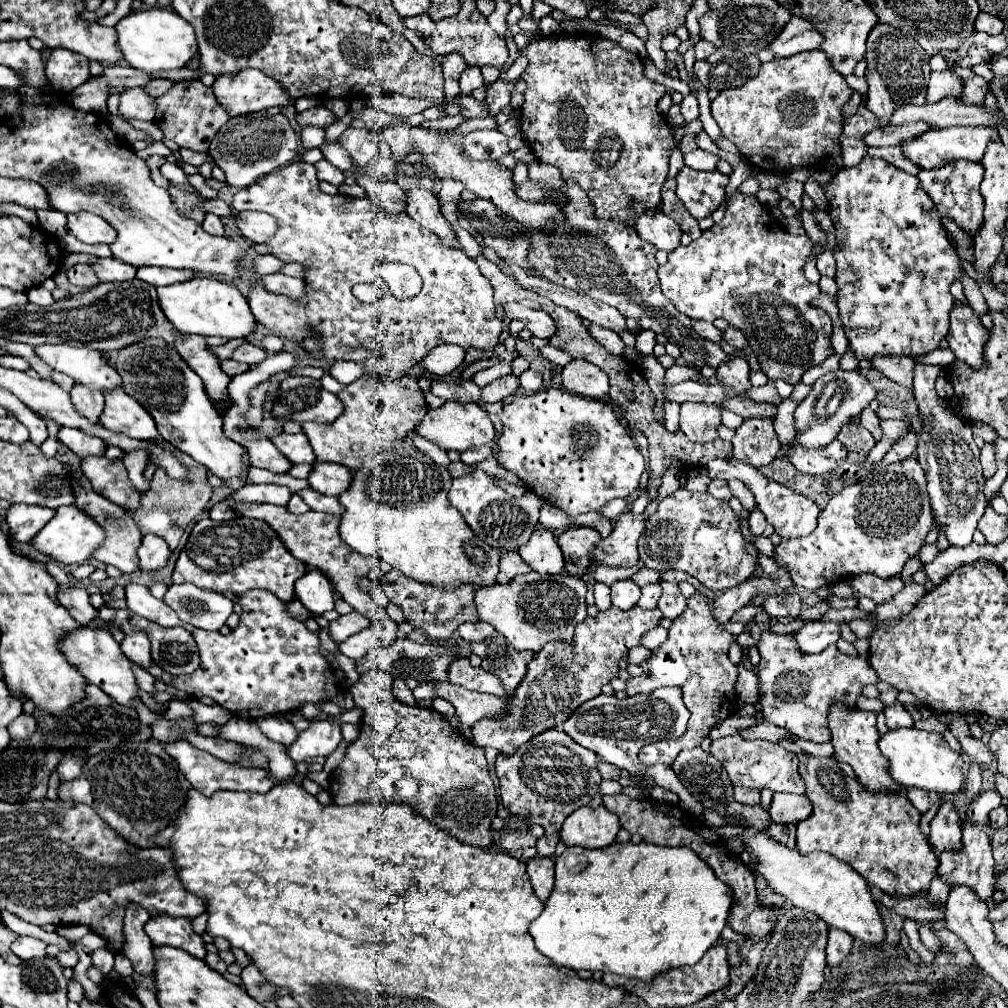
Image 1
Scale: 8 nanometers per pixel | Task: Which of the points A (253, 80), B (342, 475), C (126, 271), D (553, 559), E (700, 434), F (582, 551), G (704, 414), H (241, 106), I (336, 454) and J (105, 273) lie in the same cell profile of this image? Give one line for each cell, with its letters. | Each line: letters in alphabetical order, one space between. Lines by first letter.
A H
B
C J
D
E G
F
I

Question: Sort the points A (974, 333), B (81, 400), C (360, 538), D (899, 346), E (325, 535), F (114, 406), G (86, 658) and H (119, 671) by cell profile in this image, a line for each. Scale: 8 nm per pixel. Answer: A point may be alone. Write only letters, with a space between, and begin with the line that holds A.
A
B
C
D
E
F
G H

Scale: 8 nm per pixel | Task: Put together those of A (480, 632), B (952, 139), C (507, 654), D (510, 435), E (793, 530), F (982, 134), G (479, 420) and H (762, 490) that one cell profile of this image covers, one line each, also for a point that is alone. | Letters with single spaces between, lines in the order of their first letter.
A
B F
C
D
E H
G

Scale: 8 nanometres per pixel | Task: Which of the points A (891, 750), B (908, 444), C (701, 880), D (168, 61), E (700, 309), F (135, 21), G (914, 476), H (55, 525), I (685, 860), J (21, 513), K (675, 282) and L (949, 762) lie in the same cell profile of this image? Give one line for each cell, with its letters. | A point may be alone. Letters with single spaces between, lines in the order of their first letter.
A L
B
C I
D F
E K
G
H
J

